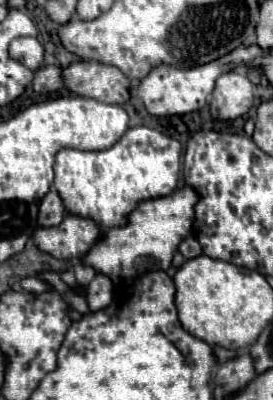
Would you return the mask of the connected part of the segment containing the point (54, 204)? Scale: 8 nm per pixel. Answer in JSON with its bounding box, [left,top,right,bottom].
[38,187,64,227]

